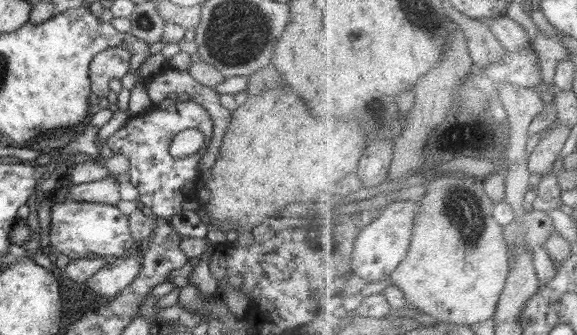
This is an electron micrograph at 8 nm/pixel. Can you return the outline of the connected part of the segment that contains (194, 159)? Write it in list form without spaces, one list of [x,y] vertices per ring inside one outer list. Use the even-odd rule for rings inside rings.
[[[176,101],[175,104],[165,106],[165,108],[151,106],[138,115],[130,116],[123,127],[117,130],[113,136],[109,136],[103,143],[113,153],[122,154],[129,161],[127,180],[139,191],[140,207],[150,208],[158,218],[171,220],[173,215],[180,214],[184,210],[184,205],[187,202],[191,202],[191,200],[198,201],[198,183],[201,179],[198,167],[203,156],[207,153],[207,148],[212,144],[213,132],[213,119],[207,109],[204,109],[195,101]],[[187,129],[197,129],[203,132],[206,139],[203,147],[195,155],[181,159],[174,158],[170,154],[170,145],[177,134],[183,133]]]

